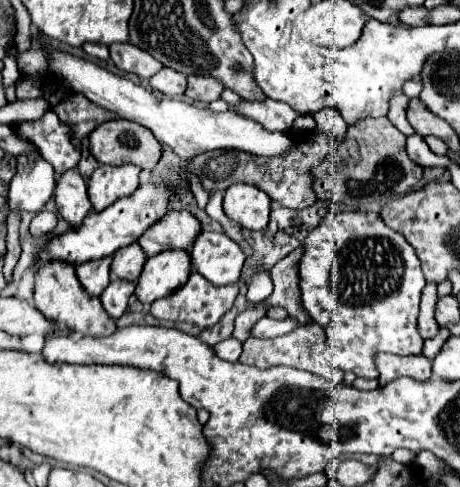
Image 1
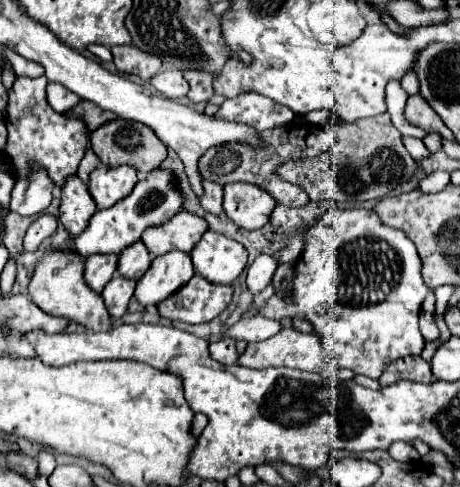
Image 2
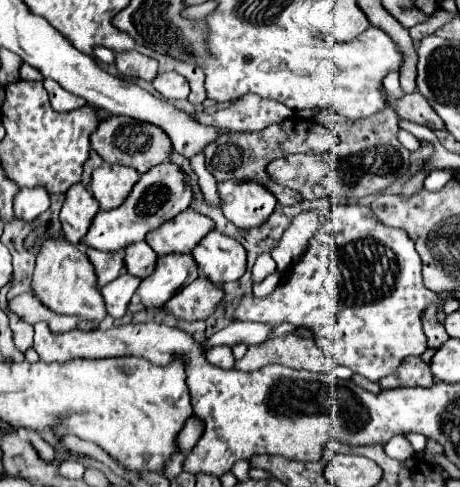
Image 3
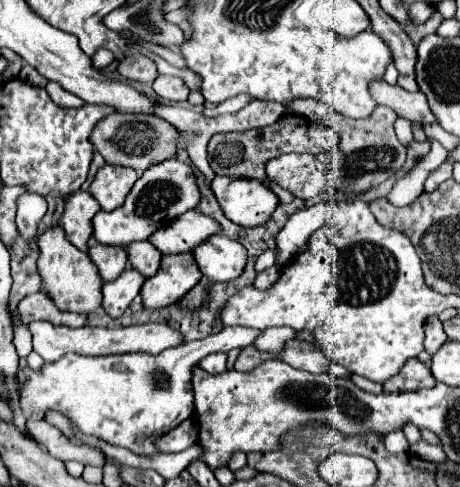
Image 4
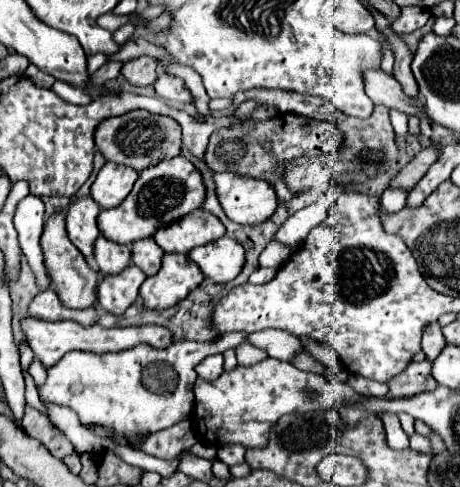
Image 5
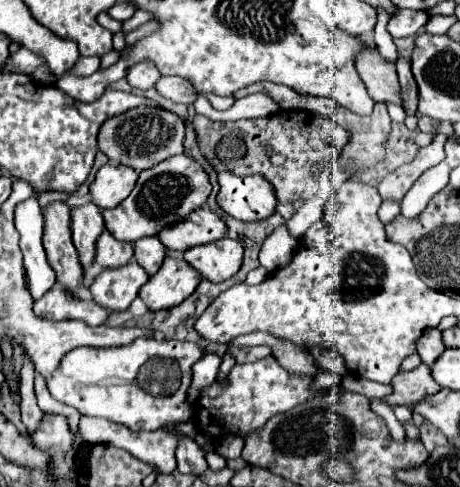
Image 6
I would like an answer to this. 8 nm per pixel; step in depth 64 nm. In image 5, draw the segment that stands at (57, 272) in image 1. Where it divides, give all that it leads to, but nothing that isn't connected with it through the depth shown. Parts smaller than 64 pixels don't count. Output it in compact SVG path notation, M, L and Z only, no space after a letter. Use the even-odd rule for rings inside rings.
M58 212L52 218L48 218L48 222L44 224L44 234L40 238L44 264L48 266L48 276L60 302L66 308L88 308L96 302L96 284L100 282L100 276L96 270L88 266L84 256L80 256L80 252L76 252L74 244L68 240L64 218L66 218L66 212Z

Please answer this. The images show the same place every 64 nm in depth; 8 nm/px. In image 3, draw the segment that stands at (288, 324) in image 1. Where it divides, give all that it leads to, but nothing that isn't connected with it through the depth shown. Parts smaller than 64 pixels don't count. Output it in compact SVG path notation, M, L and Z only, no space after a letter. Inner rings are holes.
M234 320L232 324L228 324L224 330L216 332L210 340L204 342L204 348L210 346L218 346L218 344L228 344L228 346L236 346L236 344L260 344L264 342L270 334L272 334L274 326L270 324L252 324L252 322L242 322L242 320Z

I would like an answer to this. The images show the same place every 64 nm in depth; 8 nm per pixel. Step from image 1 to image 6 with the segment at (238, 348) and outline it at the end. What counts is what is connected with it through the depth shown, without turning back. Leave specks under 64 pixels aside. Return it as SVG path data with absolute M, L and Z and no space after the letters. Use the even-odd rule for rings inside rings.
M208 354L208 356L204 356L204 360L196 362L196 366L192 368L192 386L188 392L190 404L194 404L198 400L198 394L204 386L210 386L216 380L216 376L220 372L220 364L222 364L222 358L218 354Z

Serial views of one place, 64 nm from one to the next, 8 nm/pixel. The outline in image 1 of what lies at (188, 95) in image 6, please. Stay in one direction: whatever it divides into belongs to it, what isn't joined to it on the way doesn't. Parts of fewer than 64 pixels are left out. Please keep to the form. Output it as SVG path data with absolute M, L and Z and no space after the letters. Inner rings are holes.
M162 68L148 82L154 90L158 90L166 96L180 96L186 90L186 76L172 68Z

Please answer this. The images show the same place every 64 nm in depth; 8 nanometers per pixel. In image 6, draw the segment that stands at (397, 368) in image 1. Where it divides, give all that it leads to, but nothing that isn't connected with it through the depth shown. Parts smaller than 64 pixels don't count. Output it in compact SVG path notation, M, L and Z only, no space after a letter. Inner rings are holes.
M420 364L418 368L408 370L408 372L400 372L392 380L392 388L394 388L394 392L386 398L386 402L390 406L414 404L440 390L440 386L434 382L430 368L426 364Z

